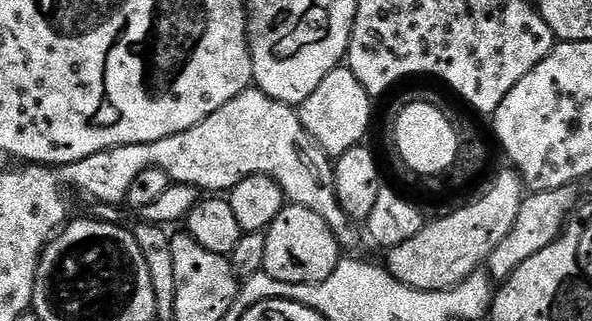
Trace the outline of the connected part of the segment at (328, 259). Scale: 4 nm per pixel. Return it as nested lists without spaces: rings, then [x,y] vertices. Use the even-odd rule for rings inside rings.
[[[288,203],[265,231],[267,241],[263,272],[277,282],[320,284],[325,282],[325,278],[329,278],[329,274],[333,274],[340,262],[341,245],[333,230],[325,222],[325,218],[321,218],[321,214],[305,210],[305,206]]]

